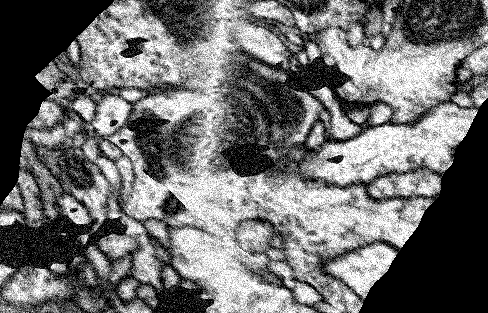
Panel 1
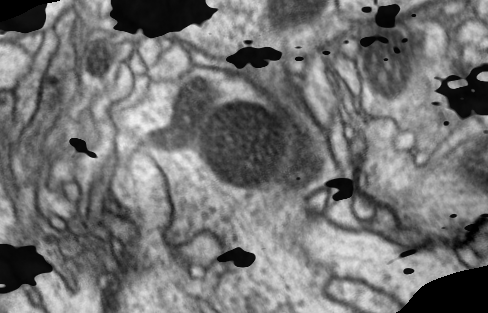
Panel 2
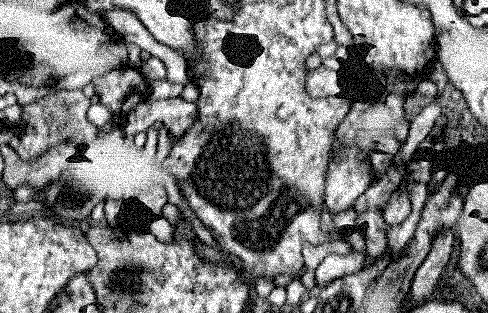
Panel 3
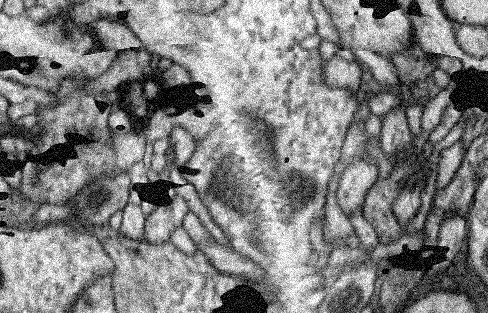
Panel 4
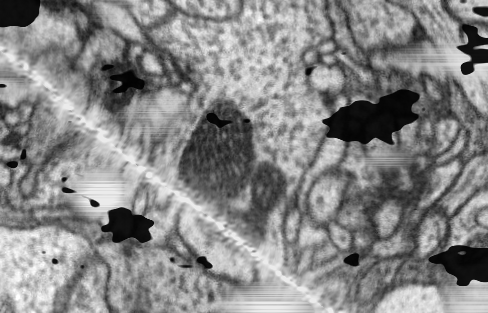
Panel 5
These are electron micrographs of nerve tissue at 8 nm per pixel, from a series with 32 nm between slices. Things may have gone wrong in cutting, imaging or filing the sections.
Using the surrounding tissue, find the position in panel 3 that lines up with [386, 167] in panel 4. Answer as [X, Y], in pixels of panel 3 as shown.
[374, 176]

